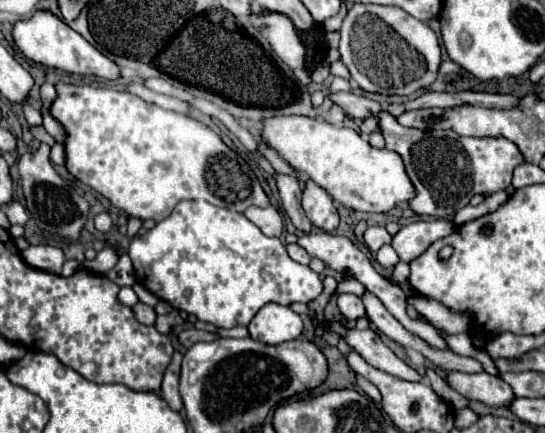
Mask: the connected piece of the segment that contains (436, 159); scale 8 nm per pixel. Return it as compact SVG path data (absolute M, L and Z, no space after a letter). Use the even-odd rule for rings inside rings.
M327 92L331 102L341 106L347 116L351 118L367 118L371 114L379 114L381 122L379 128L383 132L385 144L389 150L395 150L403 156L407 174L411 176L411 182L417 188L415 200L409 202L411 210L425 216L435 218L451 218L457 210L469 204L473 194L495 194L499 190L505 190L511 184L511 172L515 166L519 166L523 156L519 156L519 148L511 144L505 138L491 138L491 140L479 140L479 138L465 138L451 130L417 130L417 128L405 128L401 126L393 116L381 110L379 102L373 102L365 96L355 96L353 92Z

